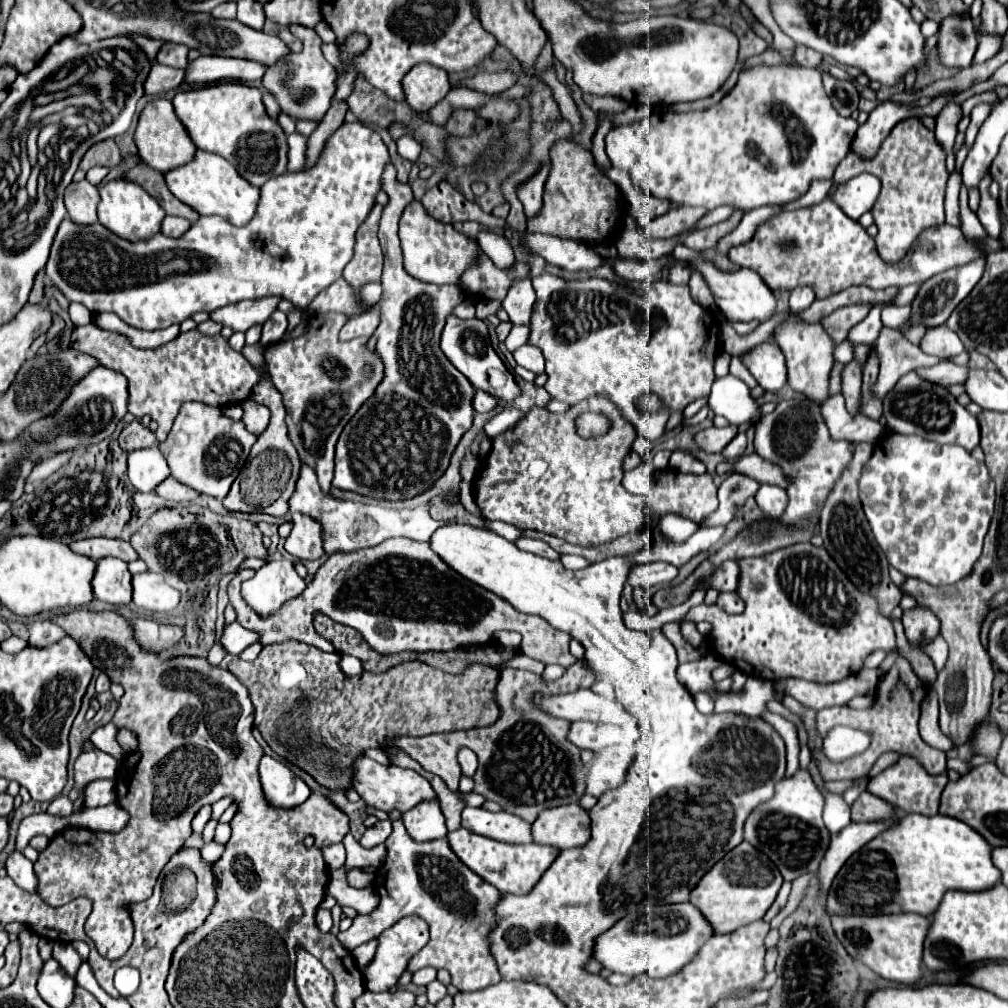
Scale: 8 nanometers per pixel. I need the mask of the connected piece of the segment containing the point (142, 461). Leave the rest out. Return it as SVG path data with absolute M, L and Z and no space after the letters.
M158 446L128 454L128 478L136 490L154 492L168 476L170 468Z

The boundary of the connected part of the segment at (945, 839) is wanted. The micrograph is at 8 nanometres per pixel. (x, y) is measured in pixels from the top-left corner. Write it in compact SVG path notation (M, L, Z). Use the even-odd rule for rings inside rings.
M906 814L898 824L876 836L876 840L868 842L862 850L846 860L828 892L826 912L828 916L882 916L900 912L932 916L948 890L982 892L996 886L1000 878L1000 870L992 864L992 846L974 828L942 814Z

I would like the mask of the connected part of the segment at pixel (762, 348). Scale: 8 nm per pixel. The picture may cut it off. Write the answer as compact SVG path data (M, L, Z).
M764 342L744 354L744 364L766 392L778 392L788 386L786 358L776 342Z

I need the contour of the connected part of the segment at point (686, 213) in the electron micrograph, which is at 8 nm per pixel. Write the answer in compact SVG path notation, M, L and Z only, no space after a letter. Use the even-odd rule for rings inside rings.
M674 208L666 212L666 216L658 216L652 220L648 228L642 228L646 238L658 240L658 238L674 238L694 226L698 218L708 213L704 208Z

